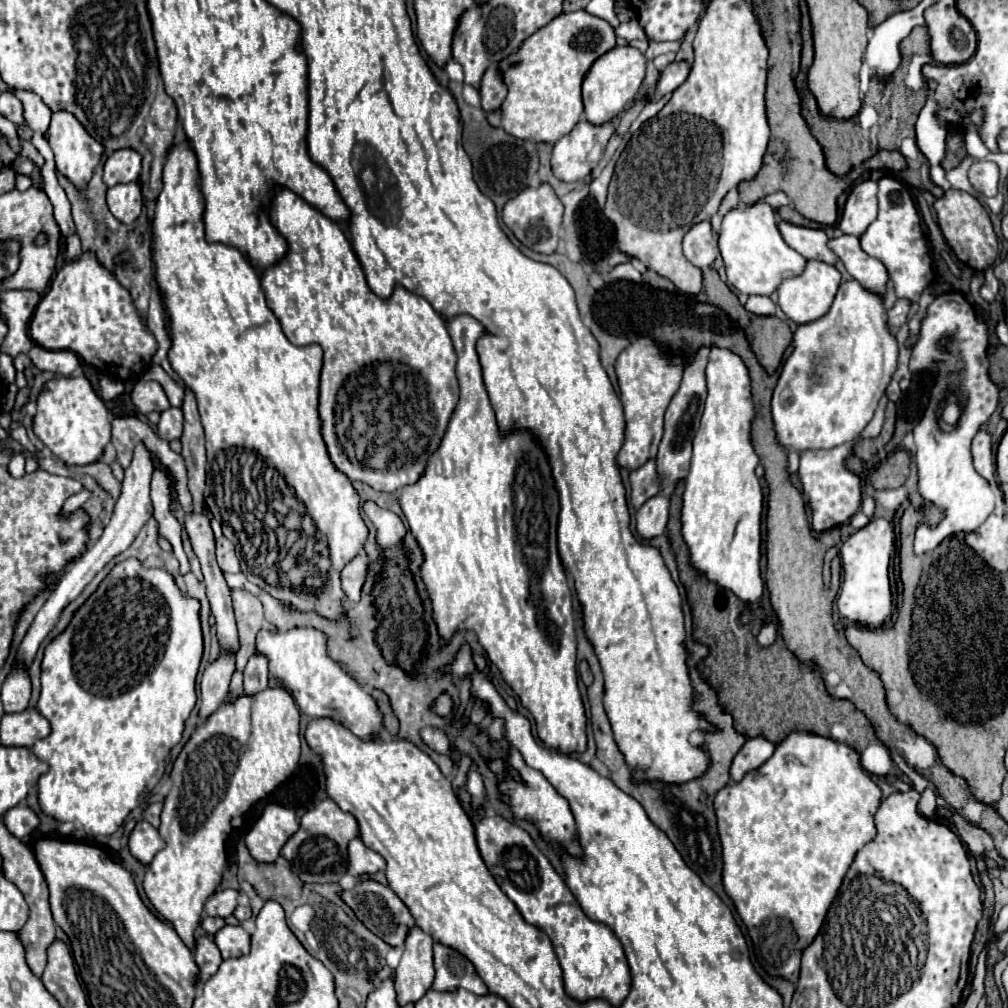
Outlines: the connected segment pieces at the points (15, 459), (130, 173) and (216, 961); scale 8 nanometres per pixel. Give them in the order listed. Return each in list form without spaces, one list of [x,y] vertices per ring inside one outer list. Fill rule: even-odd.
[[[16,452],[16,454],[12,456],[12,460],[10,460],[10,464],[8,464],[8,470],[10,470],[10,474],[16,476],[16,478],[20,478],[20,476],[24,474],[24,454],[22,454],[22,452]]]
[[[132,148],[114,150],[104,164],[104,184],[114,186],[120,182],[134,182],[140,176],[142,158]]]
[[[196,936],[194,960],[200,968],[200,984],[202,984],[202,982],[206,982],[206,978],[210,978],[218,970],[222,956],[220,956],[218,946],[208,936]]]

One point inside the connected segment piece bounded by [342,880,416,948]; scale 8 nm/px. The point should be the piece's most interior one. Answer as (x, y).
(377, 907)

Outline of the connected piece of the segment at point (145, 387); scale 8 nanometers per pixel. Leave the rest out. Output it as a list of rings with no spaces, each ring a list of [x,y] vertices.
[[[152,380],[136,382],[136,386],[132,390],[132,402],[134,402],[136,410],[142,414],[150,414],[154,410],[162,412],[170,406],[162,386],[158,382],[152,382]]]

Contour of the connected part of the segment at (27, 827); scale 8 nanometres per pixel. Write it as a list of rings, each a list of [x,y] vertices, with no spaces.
[[[20,804],[8,810],[8,814],[4,814],[4,824],[16,838],[26,838],[36,830],[40,820],[30,806]]]

